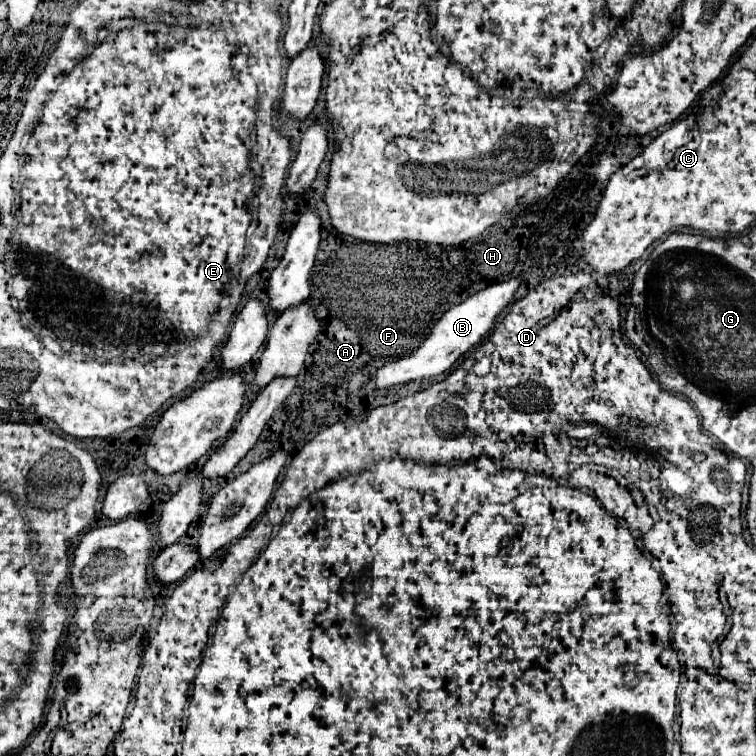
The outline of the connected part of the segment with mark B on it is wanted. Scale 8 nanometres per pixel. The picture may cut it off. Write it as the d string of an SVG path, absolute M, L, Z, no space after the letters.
M509 279L509 281L501 281L495 285L489 285L487 289L471 295L469 299L465 299L463 303L451 307L431 329L431 333L427 335L427 339L411 353L405 355L397 361L385 363L377 375L375 375L375 383L379 389L387 389L391 385L399 385L405 381L415 381L415 379L427 379L427 377L437 377L443 375L447 369L451 369L451 365L463 357L469 349L473 349L475 345L481 343L481 339L485 339L485 335L493 329L497 317L505 311L507 305L511 305L517 297L517 291L521 289L523 279Z

